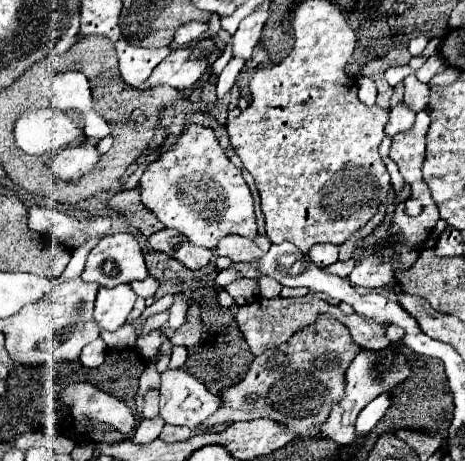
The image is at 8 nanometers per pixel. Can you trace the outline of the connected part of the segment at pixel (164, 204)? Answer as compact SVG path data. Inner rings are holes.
M205 125L183 127L173 147L169 151L163 151L159 159L145 169L145 173L139 179L139 189L141 189L143 205L149 211L153 211L155 217L165 227L179 229L193 245L213 249L217 241L229 233L237 233L241 237L251 237L251 239L257 235L251 191L241 175L241 169L229 161L229 157L225 155L225 149L219 145L211 127L205 127Z

